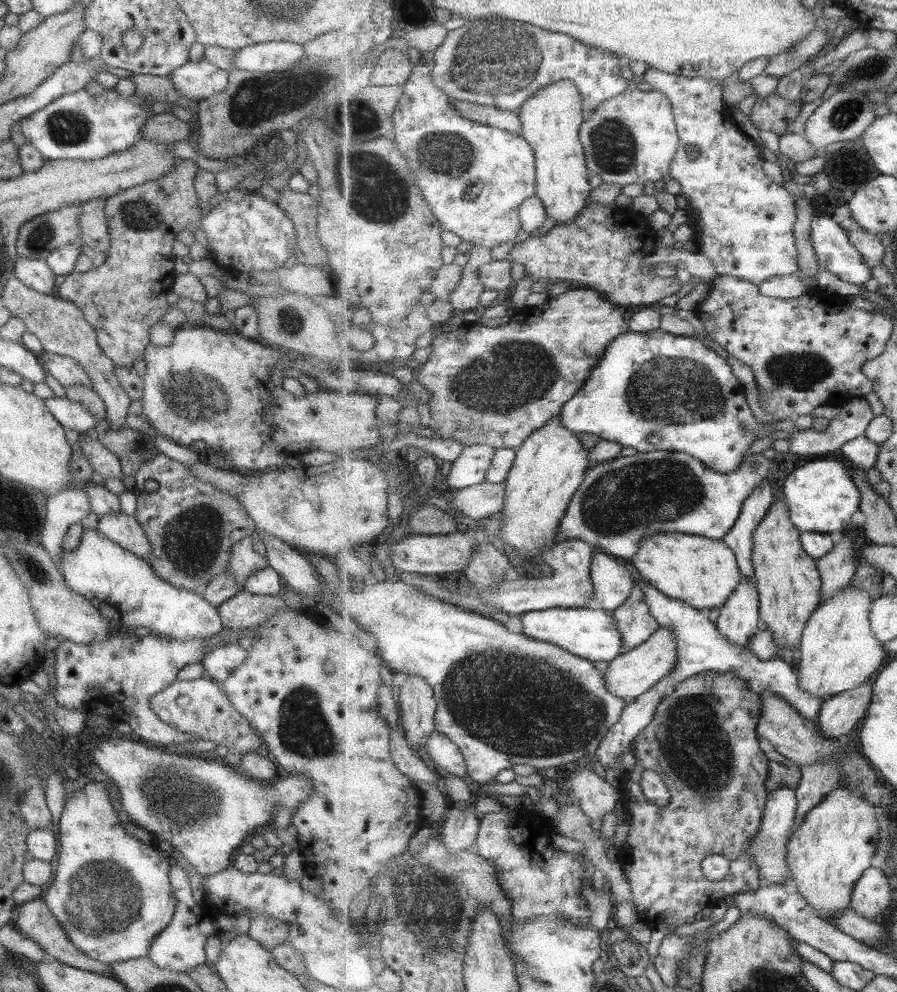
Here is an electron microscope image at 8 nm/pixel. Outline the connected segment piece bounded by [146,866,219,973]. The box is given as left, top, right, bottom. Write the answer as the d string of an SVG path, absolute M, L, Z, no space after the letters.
M172 866L168 874L170 875L170 885L174 889L174 897L176 897L176 912L174 912L170 924L166 925L158 936L152 938L152 944L146 952L146 956L160 968L189 973L196 966L204 965L206 962L204 944L210 936L219 933L219 928L214 925L214 918L208 917L205 905L196 903L192 895L188 871L180 866Z

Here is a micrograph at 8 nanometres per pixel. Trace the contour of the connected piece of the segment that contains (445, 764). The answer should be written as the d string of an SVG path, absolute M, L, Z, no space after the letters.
M434 732L429 740L426 749L434 763L458 777L468 778L470 768L457 743L454 743L450 737L442 732Z

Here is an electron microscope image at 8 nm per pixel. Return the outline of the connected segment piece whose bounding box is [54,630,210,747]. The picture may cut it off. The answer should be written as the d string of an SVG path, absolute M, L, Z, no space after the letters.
M121 630L113 636L108 636L104 640L94 640L92 644L76 644L71 640L64 639L56 649L57 659L54 666L56 690L54 697L60 707L84 712L87 716L85 721L87 727L96 720L102 720L105 723L118 721L119 723L128 723L134 733L140 736L140 739L144 742L163 747L182 745L185 741L192 742L196 739L191 735L180 733L168 724L162 723L162 720L154 715L150 706L150 697L170 686L176 680L180 669L184 668L186 664L201 662L209 651L208 638L181 641L156 634L138 638L125 630Z

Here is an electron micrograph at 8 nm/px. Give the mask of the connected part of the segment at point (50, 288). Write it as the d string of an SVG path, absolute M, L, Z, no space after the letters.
M19 256L13 275L38 293L57 296L55 286L56 275L52 273L52 270L44 261Z

